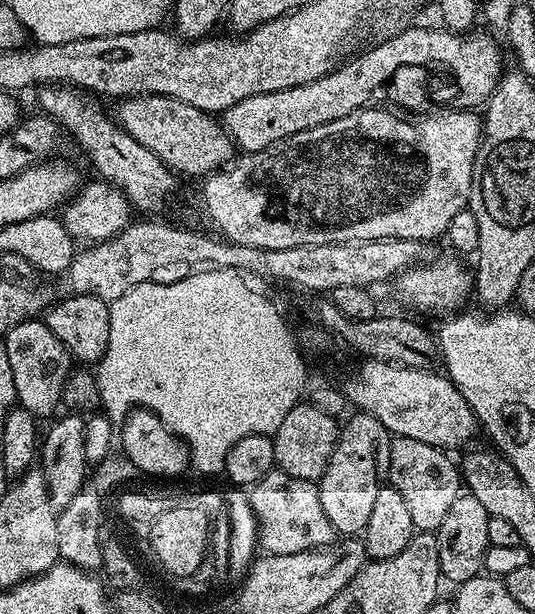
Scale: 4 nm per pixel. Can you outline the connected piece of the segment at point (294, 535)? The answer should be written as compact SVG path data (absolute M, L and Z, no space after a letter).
M273 467L261 481L257 481L247 490L247 494L259 529L258 545L265 554L294 555L311 549L323 549L333 544L334 530L330 519L326 519L326 511L322 511L317 482L294 479L294 475L286 475L281 469Z

